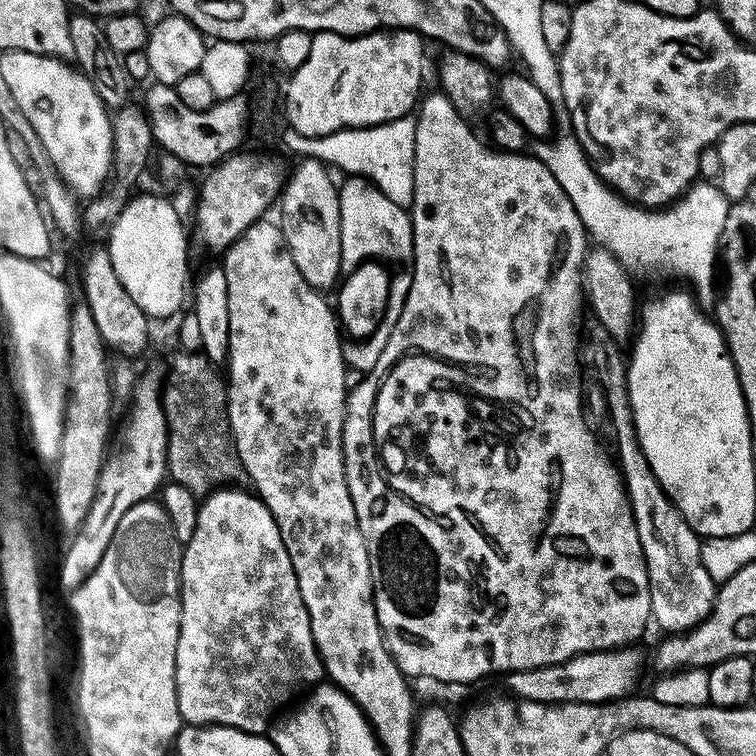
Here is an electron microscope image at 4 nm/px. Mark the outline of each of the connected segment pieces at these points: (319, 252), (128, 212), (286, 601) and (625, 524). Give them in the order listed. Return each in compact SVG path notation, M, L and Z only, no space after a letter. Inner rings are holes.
M304 158L296 169L291 169L286 183L278 197L280 217L278 223L284 231L284 241L288 247L290 258L294 258L294 266L298 266L298 274L306 278L310 287L325 290L341 279L340 259L342 258L342 238L340 237L340 190L337 181L332 181L333 173L321 161L315 158Z
M133 195L113 222L112 232L106 241L109 260L118 281L147 317L172 316L177 311L176 316L185 307L183 304L184 287L188 284L188 240L190 244L189 233L188 236L184 233L175 206L164 196Z
M225 486L209 492L199 501L198 526L194 526L194 538L190 538L190 542L183 545L180 557L180 633L176 651L176 697L180 719L185 725L221 724L223 728L264 734L273 723L272 715L283 704L290 703L303 688L308 690L320 684L326 673L314 642L314 630L310 630L310 614L306 610L306 602L302 602L302 590L298 590L298 578L294 574L290 554L286 554L282 534L278 534L278 526L264 501L251 491L248 492L243 492L240 486Z
M439 90L433 92L433 96L425 95L419 101L418 111L414 116L416 192L412 195L410 209L414 238L410 265L412 273L410 290L406 294L402 314L398 322L394 322L394 330L390 338L386 338L386 350L378 354L378 362L374 362L372 369L363 373L359 377L360 381L356 385L353 383L348 389L344 402L342 450L350 498L358 514L358 526L366 542L366 554L370 558L372 601L376 604L380 633L384 636L384 647L405 677L425 676L428 680L464 684L467 680L480 680L491 672L500 672L499 674L521 672L566 662L570 658L581 656L583 652L602 652L631 645L643 634L644 627L647 624L649 626L652 612L647 562L643 558L642 545L638 538L632 503L628 500L624 477L621 475L617 461L604 453L603 446L596 441L595 434L588 429L588 424L584 421L584 418L586 419L585 397L582 395L582 389L580 390L580 376L576 373L576 331L578 333L581 331L580 311L583 308L585 311L586 308L584 257L590 251L590 237L584 230L582 218L578 218L578 210L574 210L574 202L566 198L566 190L562 190L558 178L554 178L552 171L539 158L532 154L526 156L523 151L497 150L483 140L484 145L472 133L471 126L464 124L465 117L457 112L448 97ZM411 348L416 352L429 352L432 356L404 356L392 368L392 363ZM487 364L492 364L494 368L518 368L516 364L538 364L538 390L534 392L532 398L530 394L522 394L526 398L522 406L526 412L530 412L526 416L538 418L538 430L498 430L498 424L492 418L494 398L484 396L484 384L476 384L476 371ZM412 396L416 396L416 400L428 400L428 408L440 408L440 404L444 404L444 408L452 408L452 412L448 412L448 420L444 420L444 428L436 428L436 432L428 428L428 440L424 440L424 428L416 428L416 424L400 424L400 440L396 440L396 424L388 424L388 416L384 416L384 424L380 424L380 408L374 408L375 401L379 404L392 404L392 400L412 400ZM374 438L382 438L384 460L388 460L388 468L392 471L392 481L396 483L396 488L400 488L400 492L408 492L412 500L423 502L430 510L430 519L424 520L424 516L416 516L416 512L412 512L408 504L400 504L400 500L396 500L396 496L392 496L392 492L384 488L384 480L380 480L380 472L376 472L376 460L372 460ZM424 448L428 448L432 456L416 456L416 452L424 452Z

